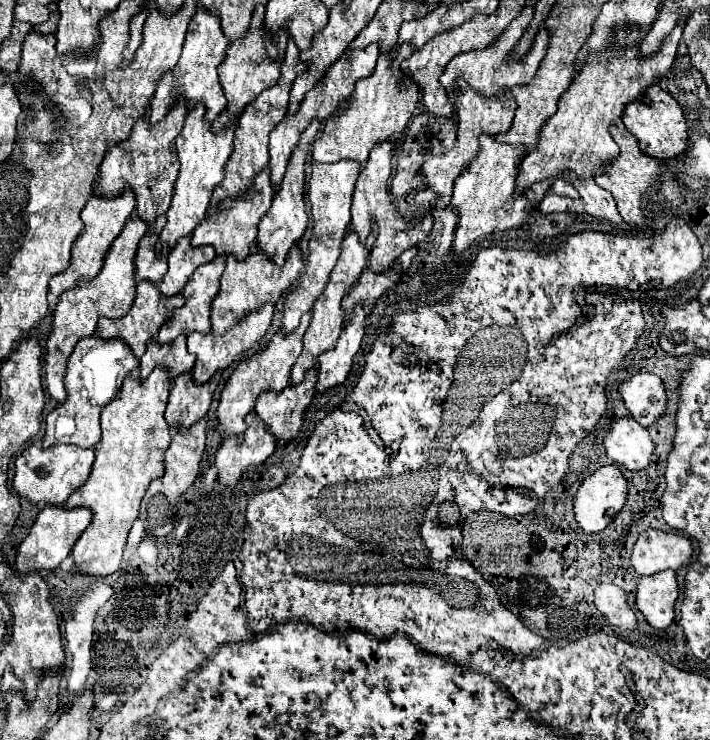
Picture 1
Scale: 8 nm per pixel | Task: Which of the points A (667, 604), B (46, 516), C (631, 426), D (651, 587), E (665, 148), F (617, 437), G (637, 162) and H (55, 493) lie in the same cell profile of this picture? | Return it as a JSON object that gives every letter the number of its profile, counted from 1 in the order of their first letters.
{"A":1,"B":2,"C":3,"D":1,"E":4,"F":3,"G":5,"H":6}

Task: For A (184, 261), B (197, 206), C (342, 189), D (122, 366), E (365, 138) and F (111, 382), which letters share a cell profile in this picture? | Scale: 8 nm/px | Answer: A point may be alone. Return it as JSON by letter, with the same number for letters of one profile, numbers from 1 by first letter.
{"A":1,"B":2,"C":3,"D":4,"E":5,"F":4}

